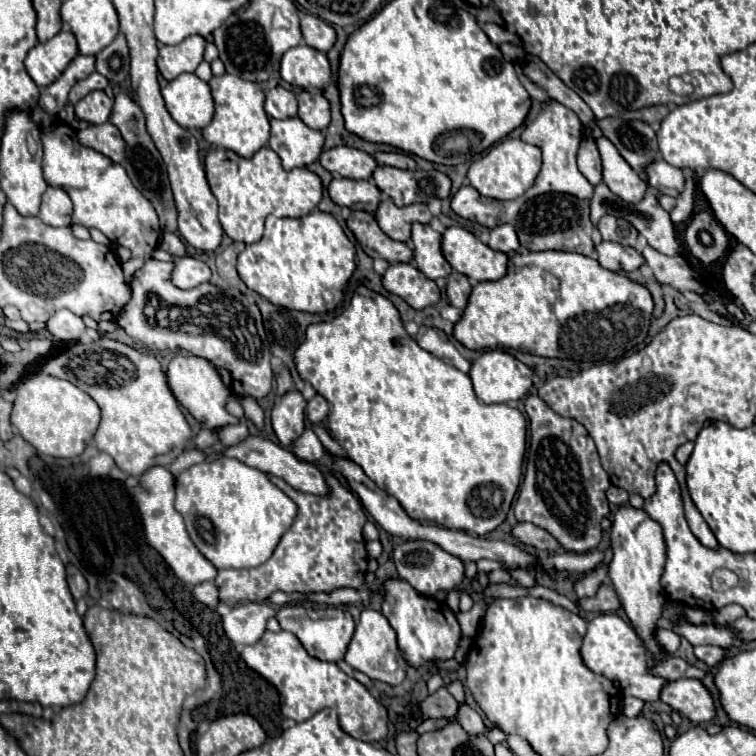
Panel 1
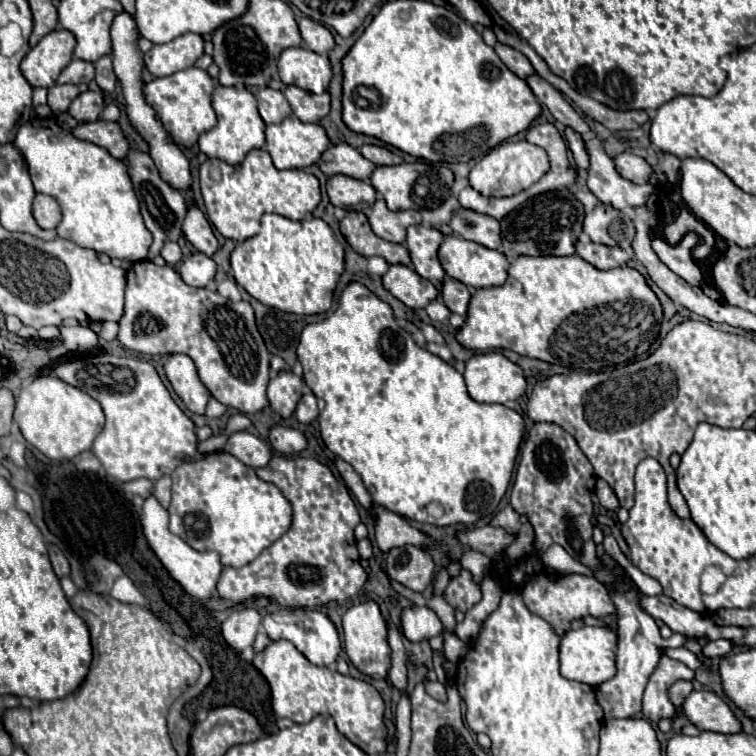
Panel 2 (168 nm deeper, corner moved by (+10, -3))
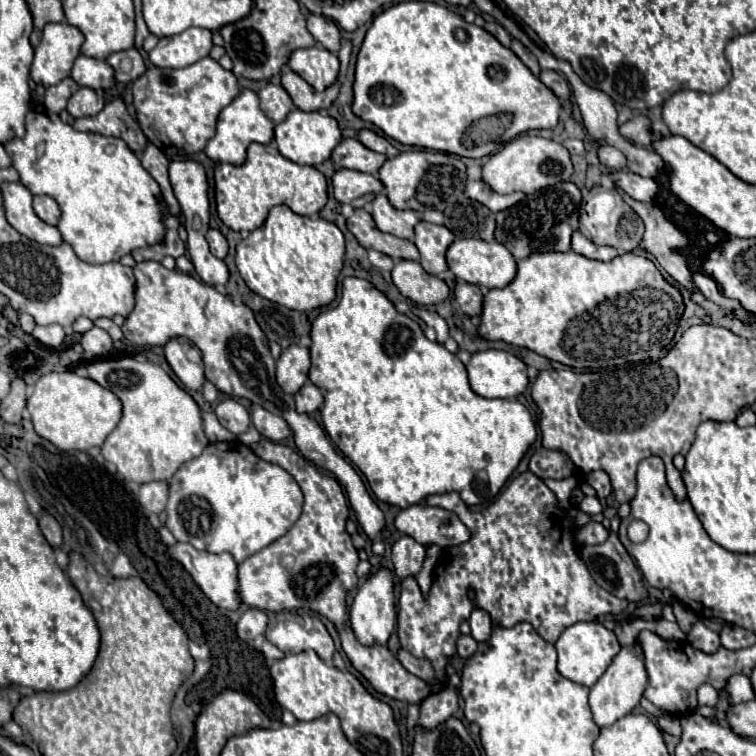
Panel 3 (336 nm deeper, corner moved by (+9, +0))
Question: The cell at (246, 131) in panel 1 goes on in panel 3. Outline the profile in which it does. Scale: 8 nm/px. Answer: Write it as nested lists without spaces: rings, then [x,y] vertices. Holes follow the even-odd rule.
[[[243,89],[239,93],[237,99],[233,99],[221,113],[217,119],[217,131],[215,137],[209,139],[207,147],[205,147],[205,155],[217,163],[233,163],[233,165],[241,165],[245,161],[247,155],[247,147],[249,143],[257,141],[257,143],[271,143],[273,141],[273,129],[275,123],[261,111],[259,107],[259,97],[255,91],[251,89]]]

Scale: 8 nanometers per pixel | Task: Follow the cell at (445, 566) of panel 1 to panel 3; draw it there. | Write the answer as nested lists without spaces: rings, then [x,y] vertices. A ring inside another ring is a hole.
[[[403,535],[393,543],[391,559],[393,559],[393,567],[399,579],[407,575],[417,575],[425,559],[425,545],[417,543],[413,537]]]

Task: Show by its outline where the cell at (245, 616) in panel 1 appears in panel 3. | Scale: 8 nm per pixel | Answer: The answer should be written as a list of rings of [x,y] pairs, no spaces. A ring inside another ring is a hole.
[[[247,609],[241,619],[237,621],[237,635],[243,641],[253,641],[257,635],[265,633],[267,627],[267,613],[261,609]]]

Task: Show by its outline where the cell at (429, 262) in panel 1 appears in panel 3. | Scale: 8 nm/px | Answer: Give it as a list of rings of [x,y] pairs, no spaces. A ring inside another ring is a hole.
[[[419,221],[415,225],[415,245],[421,253],[421,265],[427,273],[431,275],[439,275],[443,271],[447,271],[447,263],[445,263],[445,253],[449,249],[449,245],[453,243],[455,235],[443,227],[443,225],[435,225],[435,223],[427,223],[427,221]]]

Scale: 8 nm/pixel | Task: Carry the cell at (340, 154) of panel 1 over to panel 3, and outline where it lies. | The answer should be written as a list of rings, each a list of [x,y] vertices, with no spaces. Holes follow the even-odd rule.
[[[343,139],[333,149],[331,159],[333,159],[337,169],[345,167],[345,169],[357,169],[357,171],[363,171],[363,173],[377,175],[387,157],[367,149],[359,139]]]

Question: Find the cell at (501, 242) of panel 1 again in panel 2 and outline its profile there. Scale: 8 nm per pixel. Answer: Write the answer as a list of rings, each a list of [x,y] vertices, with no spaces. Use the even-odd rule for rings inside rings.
[[[458,208],[450,220],[450,226],[454,234],[458,234],[464,240],[472,240],[492,250],[498,250],[502,246],[500,224],[492,216]]]

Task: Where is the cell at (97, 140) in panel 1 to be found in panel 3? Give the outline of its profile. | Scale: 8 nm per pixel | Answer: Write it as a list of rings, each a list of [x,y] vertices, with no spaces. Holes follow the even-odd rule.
[[[115,99],[115,101],[107,103],[103,107],[103,111],[97,113],[97,115],[93,115],[93,117],[75,119],[73,121],[73,127],[77,131],[91,131],[91,133],[99,133],[99,135],[119,137],[137,155],[141,155],[143,149],[149,143],[147,137],[143,135],[143,131],[139,129],[139,123],[127,111],[127,107],[125,107],[125,103],[121,99]]]

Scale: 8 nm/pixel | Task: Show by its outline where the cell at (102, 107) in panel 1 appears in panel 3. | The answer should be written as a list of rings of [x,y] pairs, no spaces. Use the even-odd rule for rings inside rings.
[[[81,87],[71,101],[67,103],[67,111],[71,117],[91,117],[103,109],[105,101],[89,87]]]

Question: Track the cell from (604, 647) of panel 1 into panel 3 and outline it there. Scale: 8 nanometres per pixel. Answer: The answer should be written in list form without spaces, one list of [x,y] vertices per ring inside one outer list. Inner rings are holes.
[[[581,621],[581,623],[575,623],[575,625],[567,627],[561,633],[561,637],[555,641],[555,649],[557,649],[557,669],[559,669],[559,673],[569,681],[591,687],[607,671],[613,657],[621,651],[621,645],[619,645],[615,633],[609,631],[607,627],[603,627],[601,623]]]

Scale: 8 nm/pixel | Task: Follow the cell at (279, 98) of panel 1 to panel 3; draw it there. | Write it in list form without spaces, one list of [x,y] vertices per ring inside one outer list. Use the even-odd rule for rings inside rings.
[[[267,83],[261,91],[259,91],[259,99],[261,99],[261,109],[263,113],[273,119],[275,123],[283,121],[287,117],[287,113],[295,107],[289,93],[281,87],[281,85],[273,85]]]

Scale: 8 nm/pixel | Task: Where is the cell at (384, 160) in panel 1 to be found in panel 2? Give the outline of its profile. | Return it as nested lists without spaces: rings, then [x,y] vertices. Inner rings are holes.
[[[368,144],[368,146],[362,146],[360,152],[362,152],[362,156],[366,156],[376,166],[392,166],[392,164],[400,164],[402,162],[402,158],[398,154],[390,152],[388,148],[382,148],[382,146]]]

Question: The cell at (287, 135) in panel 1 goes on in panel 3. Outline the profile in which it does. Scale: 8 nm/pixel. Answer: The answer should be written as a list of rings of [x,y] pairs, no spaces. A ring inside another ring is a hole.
[[[293,109],[285,121],[275,125],[275,141],[277,141],[277,149],[283,157],[291,159],[293,163],[299,165],[321,165],[323,161],[327,161],[331,157],[331,151],[335,149],[335,145],[339,145],[341,141],[341,129],[339,123],[329,117],[323,115],[319,111],[301,111],[301,109]]]

